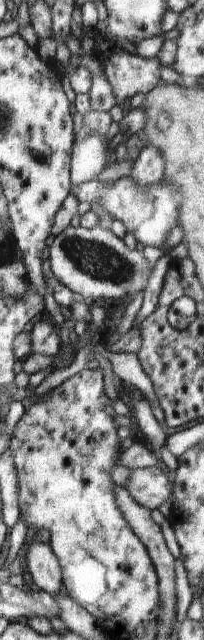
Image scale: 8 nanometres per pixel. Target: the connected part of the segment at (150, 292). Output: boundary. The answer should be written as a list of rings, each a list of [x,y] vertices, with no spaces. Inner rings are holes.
[[[165,254],[161,256],[155,266],[151,271],[146,288],[144,291],[144,299],[140,310],[137,312],[136,318],[133,322],[133,327],[139,329],[141,328],[142,322],[145,318],[148,318],[154,309],[157,307],[160,293],[162,292],[162,287],[164,284],[164,277],[173,263],[173,260]]]

